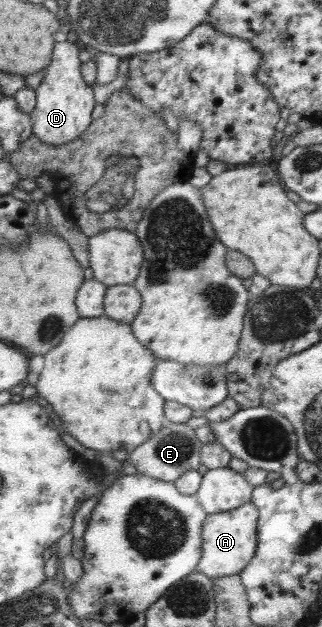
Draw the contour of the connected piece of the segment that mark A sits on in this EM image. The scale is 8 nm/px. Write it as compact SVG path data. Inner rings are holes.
M249 502L228 512L208 514L203 524L201 558L196 570L210 579L239 574L254 557L257 548L259 510Z

